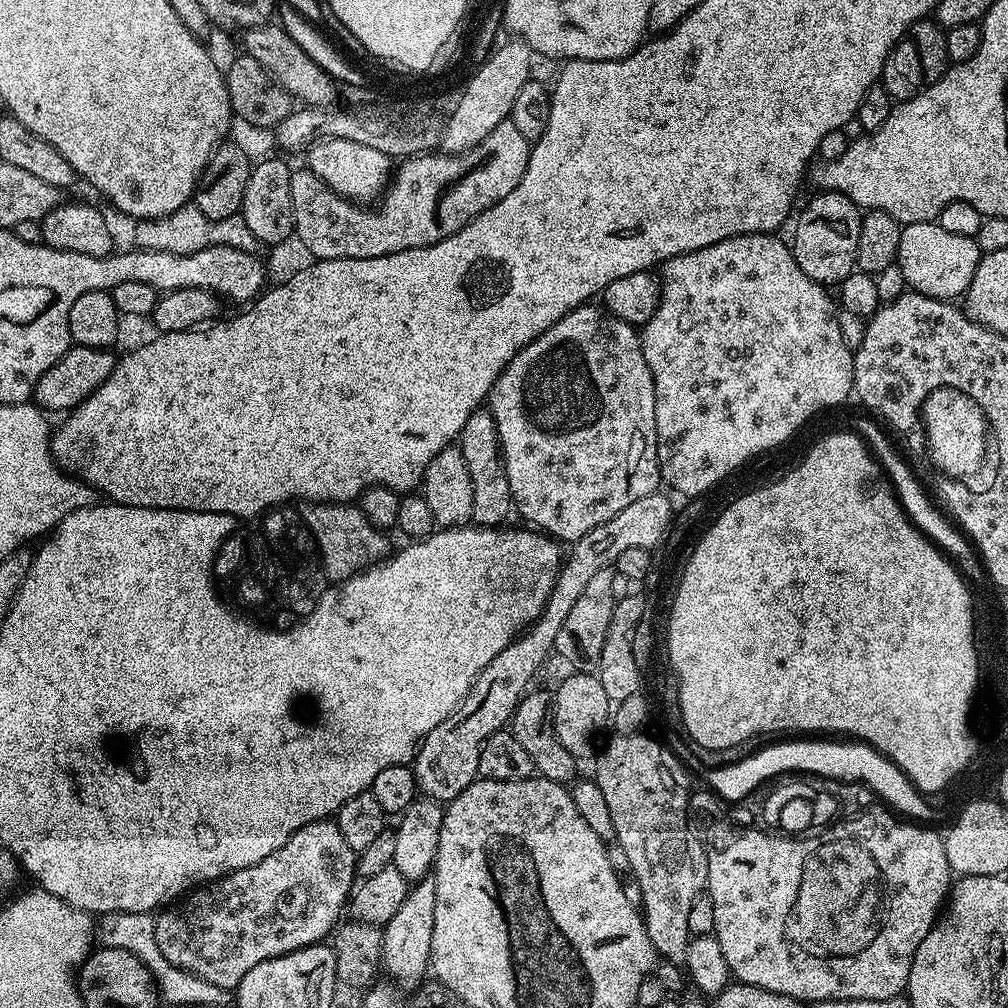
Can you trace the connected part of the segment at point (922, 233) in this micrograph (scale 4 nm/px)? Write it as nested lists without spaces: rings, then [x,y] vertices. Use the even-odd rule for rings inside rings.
[[[927,220],[901,227],[895,265],[900,268],[904,283],[911,291],[952,302],[968,291],[981,255],[973,237],[950,234],[950,230],[942,230],[939,222]]]

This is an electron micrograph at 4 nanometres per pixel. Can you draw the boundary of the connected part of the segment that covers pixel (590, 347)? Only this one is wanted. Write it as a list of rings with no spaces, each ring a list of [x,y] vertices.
[[[589,302],[581,304],[573,312],[567,312],[550,330],[546,330],[537,340],[529,342],[525,348],[519,352],[504,367],[502,374],[496,380],[496,386],[488,393],[486,401],[487,411],[492,413],[498,438],[500,439],[500,455],[504,466],[504,473],[510,486],[512,503],[515,511],[520,512],[520,516],[533,529],[547,534],[557,541],[575,542],[582,538],[582,534],[590,534],[594,526],[602,526],[618,510],[626,510],[630,502],[638,502],[638,498],[646,498],[646,494],[657,491],[661,487],[660,463],[656,453],[656,423],[654,422],[654,378],[650,374],[650,366],[646,366],[646,358],[642,354],[640,345],[640,332],[633,325],[624,320],[619,320],[617,316]]]

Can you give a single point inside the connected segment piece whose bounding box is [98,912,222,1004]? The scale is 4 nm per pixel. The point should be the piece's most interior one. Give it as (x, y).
(134, 931)

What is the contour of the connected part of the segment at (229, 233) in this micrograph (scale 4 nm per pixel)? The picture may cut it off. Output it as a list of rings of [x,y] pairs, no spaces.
[[[189,202],[157,220],[141,220],[135,225],[136,240],[146,252],[169,252],[170,254],[194,254],[203,248],[213,248],[215,244],[225,244],[231,248],[241,248],[243,252],[256,252],[258,241],[246,226],[243,216],[237,214],[225,220],[211,220]]]

